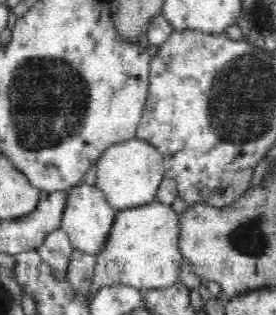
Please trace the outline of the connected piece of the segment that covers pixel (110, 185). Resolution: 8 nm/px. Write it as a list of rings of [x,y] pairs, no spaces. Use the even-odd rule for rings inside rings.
[[[132,138],[110,147],[95,163],[98,180],[95,184],[108,203],[117,210],[146,205],[154,201],[159,186],[166,177],[163,166],[163,155],[147,141]]]

